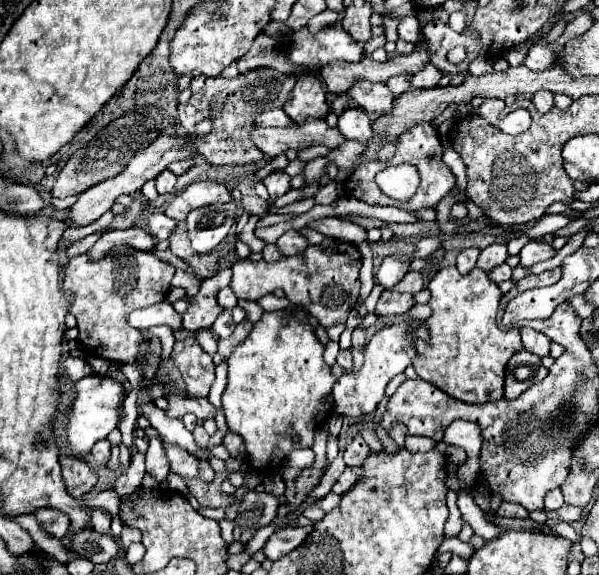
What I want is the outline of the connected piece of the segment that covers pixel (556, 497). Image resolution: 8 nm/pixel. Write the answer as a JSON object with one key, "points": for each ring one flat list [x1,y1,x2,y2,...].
{"points":[[559,488,547,492,547,496,545,496,545,512,555,512,555,510,559,510,563,504,565,504,565,500,563,500,563,494,561,494]]}

